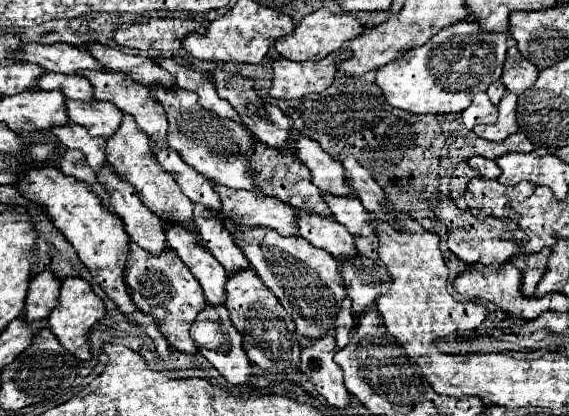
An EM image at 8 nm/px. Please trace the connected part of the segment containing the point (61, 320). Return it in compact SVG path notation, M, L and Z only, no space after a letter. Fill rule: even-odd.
M65 278L61 282L59 302L51 310L47 322L49 322L49 330L59 338L61 346L67 348L69 354L77 356L79 360L89 360L91 354L89 354L89 346L87 346L87 332L103 316L105 316L105 304L99 296L95 296L95 292L91 290L89 284L81 278Z

